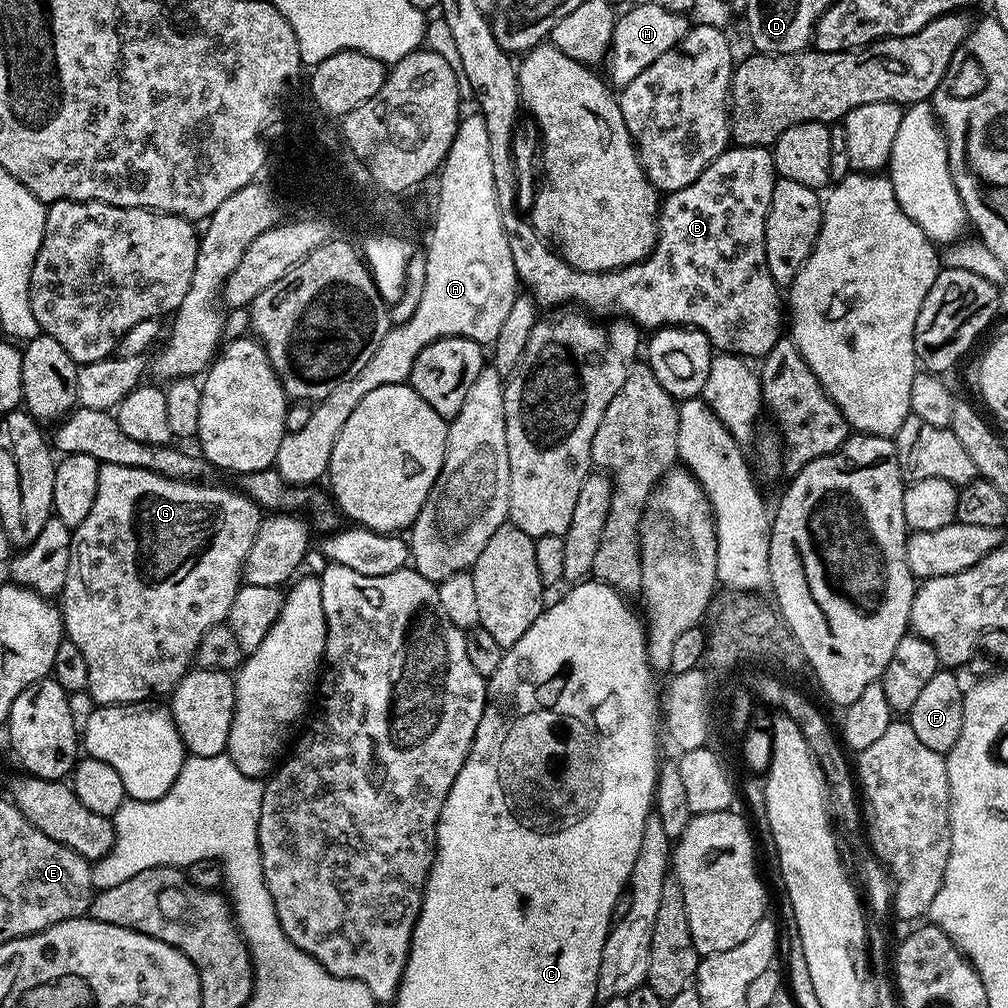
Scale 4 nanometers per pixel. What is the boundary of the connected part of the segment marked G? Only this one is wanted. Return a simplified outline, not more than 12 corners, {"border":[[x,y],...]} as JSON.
{"border":[[101,464],[58,604],[96,705],[167,697],[262,509]]}

